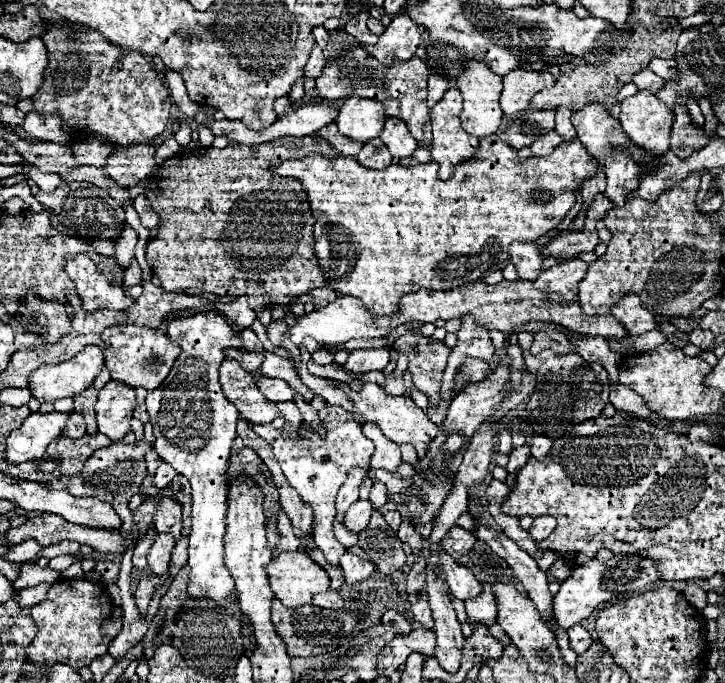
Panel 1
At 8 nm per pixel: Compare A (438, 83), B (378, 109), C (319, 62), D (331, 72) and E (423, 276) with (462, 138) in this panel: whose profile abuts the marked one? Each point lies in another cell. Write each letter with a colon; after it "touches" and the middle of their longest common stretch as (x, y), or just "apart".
A: touches (440, 98)
B: apart
C: apart
D: touches (431, 126)
E: touches (462, 162)

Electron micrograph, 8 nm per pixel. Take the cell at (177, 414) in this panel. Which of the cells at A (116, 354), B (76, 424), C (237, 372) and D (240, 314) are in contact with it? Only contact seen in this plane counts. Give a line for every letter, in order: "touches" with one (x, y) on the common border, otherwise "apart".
A: touches (174, 360)
B: apart
C: touches (222, 390)
D: touches (226, 319)

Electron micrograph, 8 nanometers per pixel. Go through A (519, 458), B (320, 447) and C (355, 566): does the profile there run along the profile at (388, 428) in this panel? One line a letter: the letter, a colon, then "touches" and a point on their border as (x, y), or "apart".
A: apart
B: touches (356, 419)
C: apart

